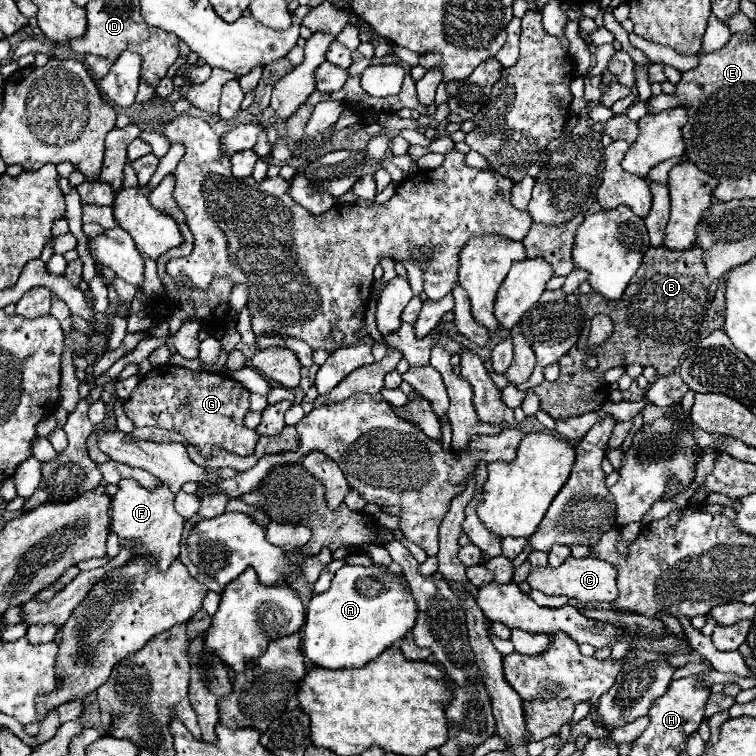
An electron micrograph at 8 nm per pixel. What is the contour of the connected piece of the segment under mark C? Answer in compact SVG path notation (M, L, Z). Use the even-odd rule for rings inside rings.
M570 557L566 559L560 567L532 567L526 583L532 589L542 591L544 595L566 595L570 599L578 599L578 601L614 601L618 591L616 591L616 571L610 563L600 561L600 559L576 559Z

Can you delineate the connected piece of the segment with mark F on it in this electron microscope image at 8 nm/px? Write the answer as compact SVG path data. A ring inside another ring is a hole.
M122 479L118 483L118 493L112 497L112 531L118 533L122 541L138 539L140 543L146 543L144 555L156 555L160 563L158 567L166 571L178 557L184 533L184 517L174 509L174 493L168 483L158 483L158 487L150 491L134 479Z

